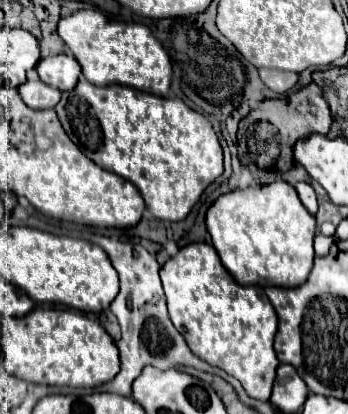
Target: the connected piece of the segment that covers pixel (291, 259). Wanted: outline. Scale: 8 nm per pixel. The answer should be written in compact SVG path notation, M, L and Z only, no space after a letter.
M278 180L266 186L252 184L244 190L232 190L224 196L220 196L206 212L206 228L212 236L214 248L224 264L224 268L234 276L234 280L242 286L282 286L282 288L294 288L298 284L306 282L306 276L310 274L312 260L314 260L314 236L316 236L316 218L306 212L302 206L296 190L292 184Z

